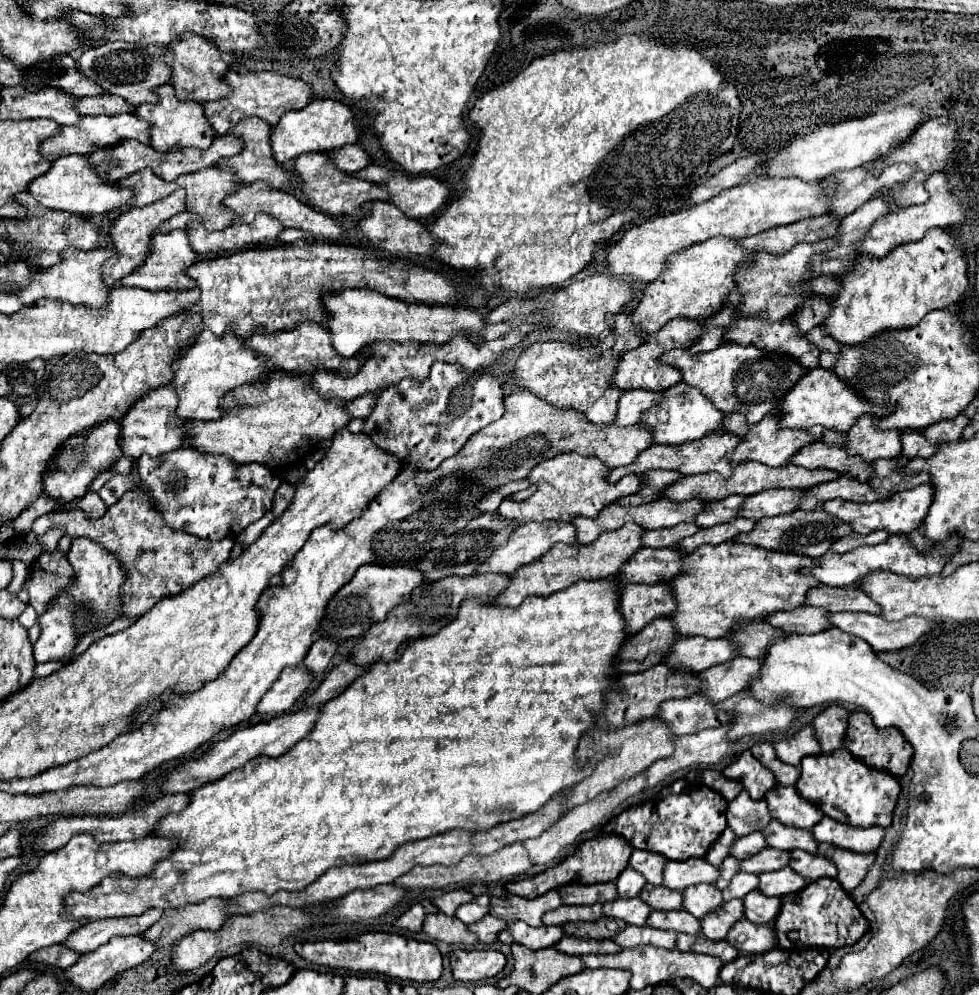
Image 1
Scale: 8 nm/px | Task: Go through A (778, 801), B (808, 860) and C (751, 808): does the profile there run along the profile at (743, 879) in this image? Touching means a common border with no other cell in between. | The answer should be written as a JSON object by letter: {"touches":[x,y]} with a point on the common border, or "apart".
{"A":"apart","B":"apart","C":"apart"}

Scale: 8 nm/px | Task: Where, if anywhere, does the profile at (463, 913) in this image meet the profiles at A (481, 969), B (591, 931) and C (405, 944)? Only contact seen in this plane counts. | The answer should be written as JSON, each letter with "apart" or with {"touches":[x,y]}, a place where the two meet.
{"A":"apart","B":"apart","C":"apart"}

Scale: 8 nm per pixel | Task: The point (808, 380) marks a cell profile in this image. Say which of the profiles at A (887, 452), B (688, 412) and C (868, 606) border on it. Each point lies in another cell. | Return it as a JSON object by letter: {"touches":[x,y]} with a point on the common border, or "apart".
{"A":{"touches":[860,417]},"B":"apart","C":"apart"}

